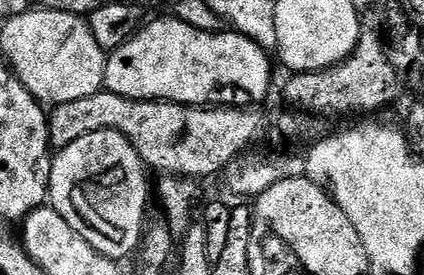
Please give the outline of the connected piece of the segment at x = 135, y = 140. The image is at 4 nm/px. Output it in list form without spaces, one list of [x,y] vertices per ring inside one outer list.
[[[108,90],[96,92],[87,98],[79,98],[75,102],[63,102],[56,105],[48,113],[48,117],[49,143],[54,149],[66,148],[71,146],[71,142],[75,142],[87,134],[111,128],[129,139],[131,146],[135,146],[141,160],[150,169],[159,168],[160,173],[180,174],[185,178],[213,176],[216,172],[224,173],[241,156],[240,152],[265,132],[265,116],[261,110],[253,106],[248,108],[230,108],[228,106],[224,108],[212,106],[194,108],[192,104],[170,104],[164,100],[123,98]]]

